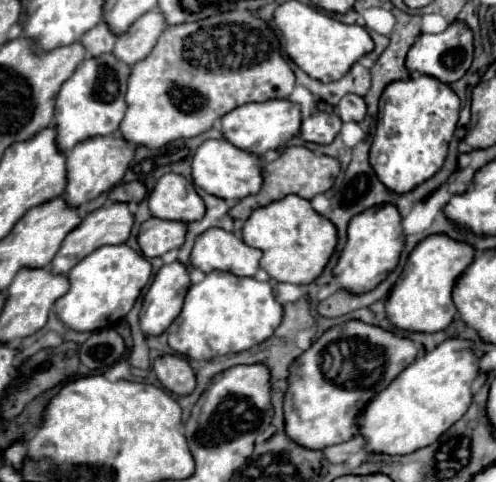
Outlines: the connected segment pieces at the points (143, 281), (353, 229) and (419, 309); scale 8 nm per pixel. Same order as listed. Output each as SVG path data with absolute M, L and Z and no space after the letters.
M105 245L81 259L67 275L69 291L55 301L55 313L69 329L95 331L123 319L151 277L149 261L127 245Z
M393 205L371 207L363 211L363 215L355 215L347 229L347 243L339 253L337 265L333 267L335 283L341 289L347 289L357 295L373 291L397 267L401 249L403 249L401 217Z
M431 235L423 239L409 255L407 265L403 269L403 277L391 289L385 313L387 319L401 331L419 331L419 333L435 333L447 327L457 311L451 303L451 291L455 279L463 273L463 269L471 263L473 249L469 245L457 243L445 235Z

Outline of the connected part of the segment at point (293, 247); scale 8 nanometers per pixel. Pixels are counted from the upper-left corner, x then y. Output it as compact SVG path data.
M287 195L279 201L273 201L265 207L257 207L249 219L245 221L243 225L243 241L249 245L249 247L255 247L255 249L261 249L263 257L259 261L259 267L265 269L269 273L269 277L273 281L279 281L279 283L297 283L297 285L305 285L305 283L311 283L315 281L323 267L327 265L329 257L333 255L333 249L337 245L337 229L335 225L325 219L323 215L315 213L311 203L307 199L301 199L297 195Z

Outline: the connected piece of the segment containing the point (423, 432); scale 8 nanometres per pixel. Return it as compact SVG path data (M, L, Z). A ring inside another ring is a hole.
M447 339L423 357L417 357L389 383L389 387L377 393L357 417L359 435L365 439L365 451L383 455L409 455L421 447L435 443L435 439L439 439L443 431L457 423L471 405L471 383L477 377L477 371L479 359L473 353L473 343L465 339Z

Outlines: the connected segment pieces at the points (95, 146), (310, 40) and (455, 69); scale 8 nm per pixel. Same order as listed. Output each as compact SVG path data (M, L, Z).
M119 135L87 139L87 141L75 145L71 151L67 151L65 153L67 187L63 193L63 199L67 201L67 205L79 207L79 205L99 197L101 193L109 191L111 187L115 187L123 179L123 175L131 163L131 155L133 155L133 149L127 147L127 143L123 143L123 139L119 139Z
M299 1L281 3L273 11L273 21L275 21L275 27L283 35L287 57L297 67L301 67L307 75L311 75L313 79L319 79L323 83L343 77L359 57L367 55L373 49L373 41L365 27L345 25L345 23L325 15L323 11L319 11L311 5L299 3Z
M453 21L447 27L447 31L443 31L443 33L437 33L437 35L423 33L415 41L411 51L407 53L405 67L407 67L407 71L411 75L413 73L429 75L429 77L435 77L441 83L449 85L453 81L459 81L465 75L465 71L471 67L471 61L473 61L473 33L471 33L471 29L465 23Z

